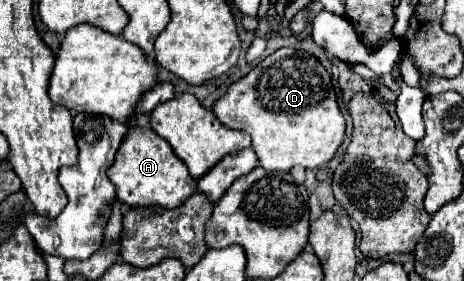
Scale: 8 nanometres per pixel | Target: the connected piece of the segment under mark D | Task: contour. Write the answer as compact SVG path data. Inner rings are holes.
M280 47L276 53L268 55L264 61L260 61L246 77L232 83L222 99L214 103L214 115L230 129L244 129L252 137L252 149L256 151L260 159L260 167L268 171L290 171L296 165L302 165L306 169L318 169L324 163L328 163L338 147L344 141L346 133L346 119L338 107L336 91L332 83L326 83L320 69L324 65L302 49L292 47Z

